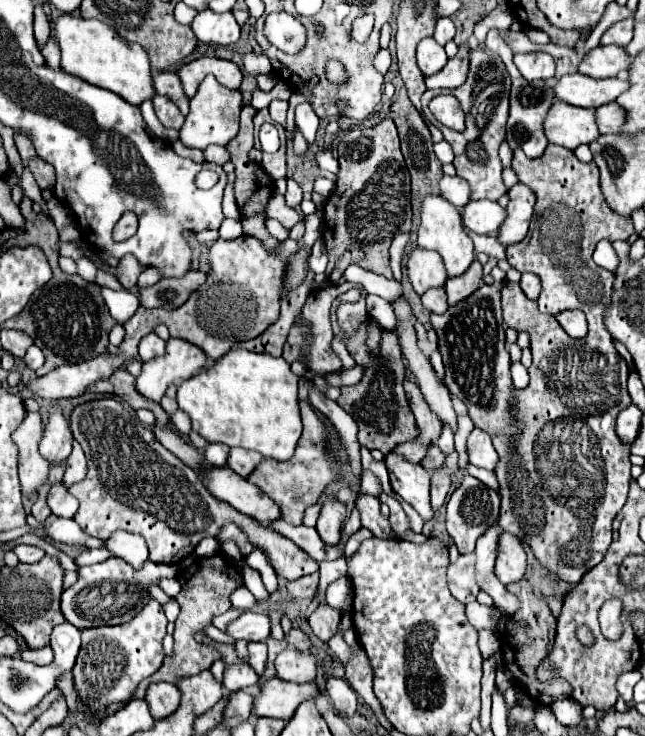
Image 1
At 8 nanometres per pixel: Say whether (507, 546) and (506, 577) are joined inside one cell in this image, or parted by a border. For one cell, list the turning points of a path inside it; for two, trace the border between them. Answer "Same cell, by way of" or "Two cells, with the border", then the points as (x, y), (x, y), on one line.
Same cell, by way of (510, 572)

